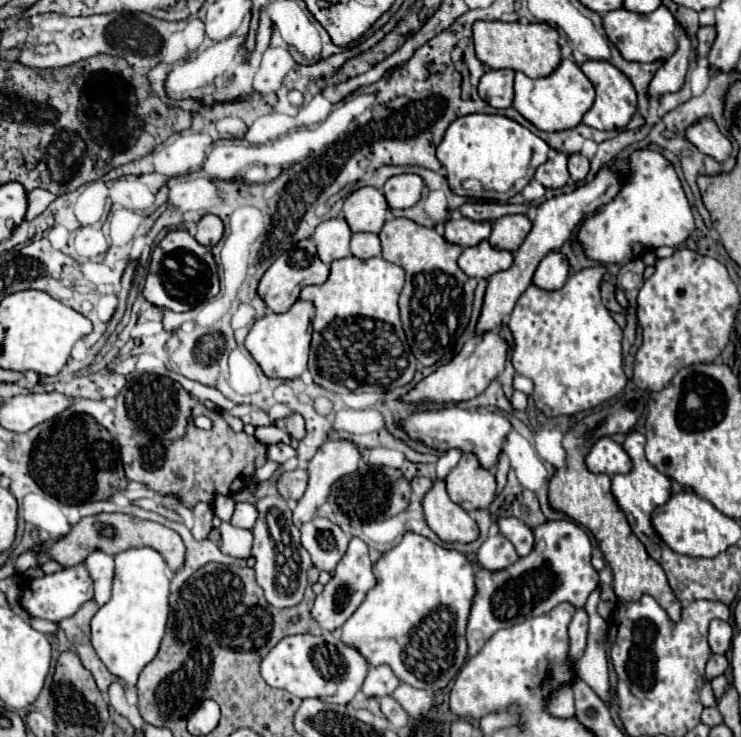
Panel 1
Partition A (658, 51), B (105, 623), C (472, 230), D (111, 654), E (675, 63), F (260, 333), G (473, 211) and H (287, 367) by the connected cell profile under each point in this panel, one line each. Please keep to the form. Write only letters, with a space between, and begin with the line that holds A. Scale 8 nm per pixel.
A
B D
C
E
F H
G

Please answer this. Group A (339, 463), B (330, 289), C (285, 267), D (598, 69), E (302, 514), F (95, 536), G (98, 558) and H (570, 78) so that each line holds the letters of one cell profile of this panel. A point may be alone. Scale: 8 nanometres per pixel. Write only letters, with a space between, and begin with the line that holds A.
A E
B
C
D
F
G
H

